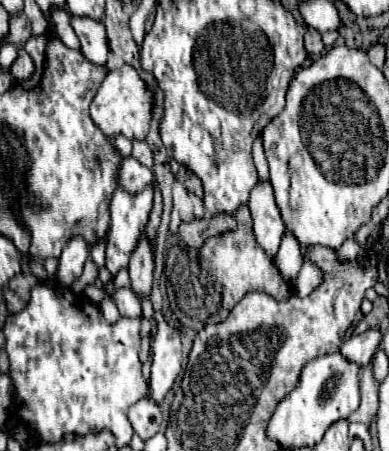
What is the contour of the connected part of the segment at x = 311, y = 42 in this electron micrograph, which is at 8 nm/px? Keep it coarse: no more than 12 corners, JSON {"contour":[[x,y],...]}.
{"contour":[[315,29],[305,33],[305,49],[311,57],[325,53]]}

